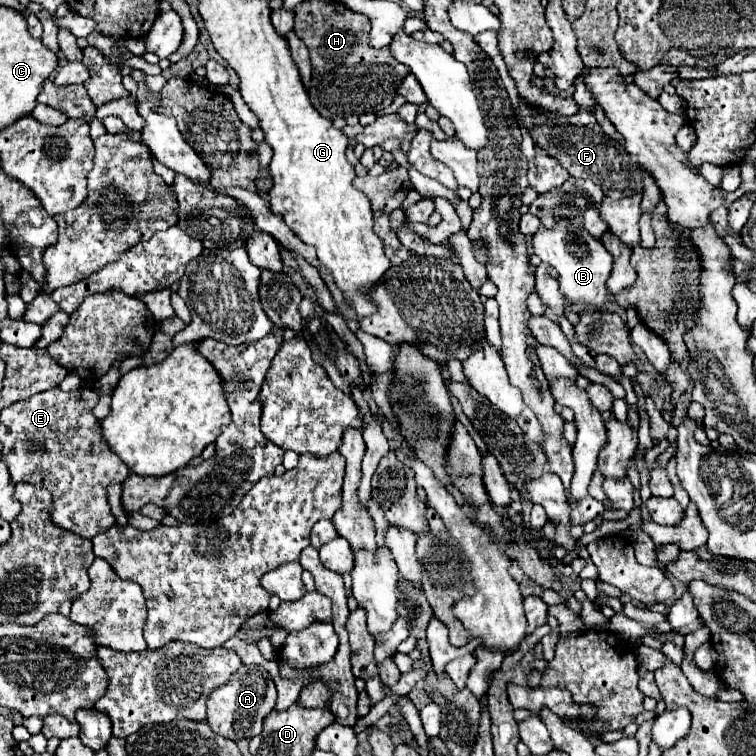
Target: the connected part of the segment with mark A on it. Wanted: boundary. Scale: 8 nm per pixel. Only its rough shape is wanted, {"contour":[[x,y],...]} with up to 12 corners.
{"contour":[[242,664],[208,696],[206,722],[238,742],[262,732],[276,686]]}

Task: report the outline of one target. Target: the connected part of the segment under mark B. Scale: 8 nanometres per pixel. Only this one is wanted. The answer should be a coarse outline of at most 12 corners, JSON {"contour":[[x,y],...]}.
{"contour":[[556,214],[532,236],[574,306],[604,308],[612,254]]}

